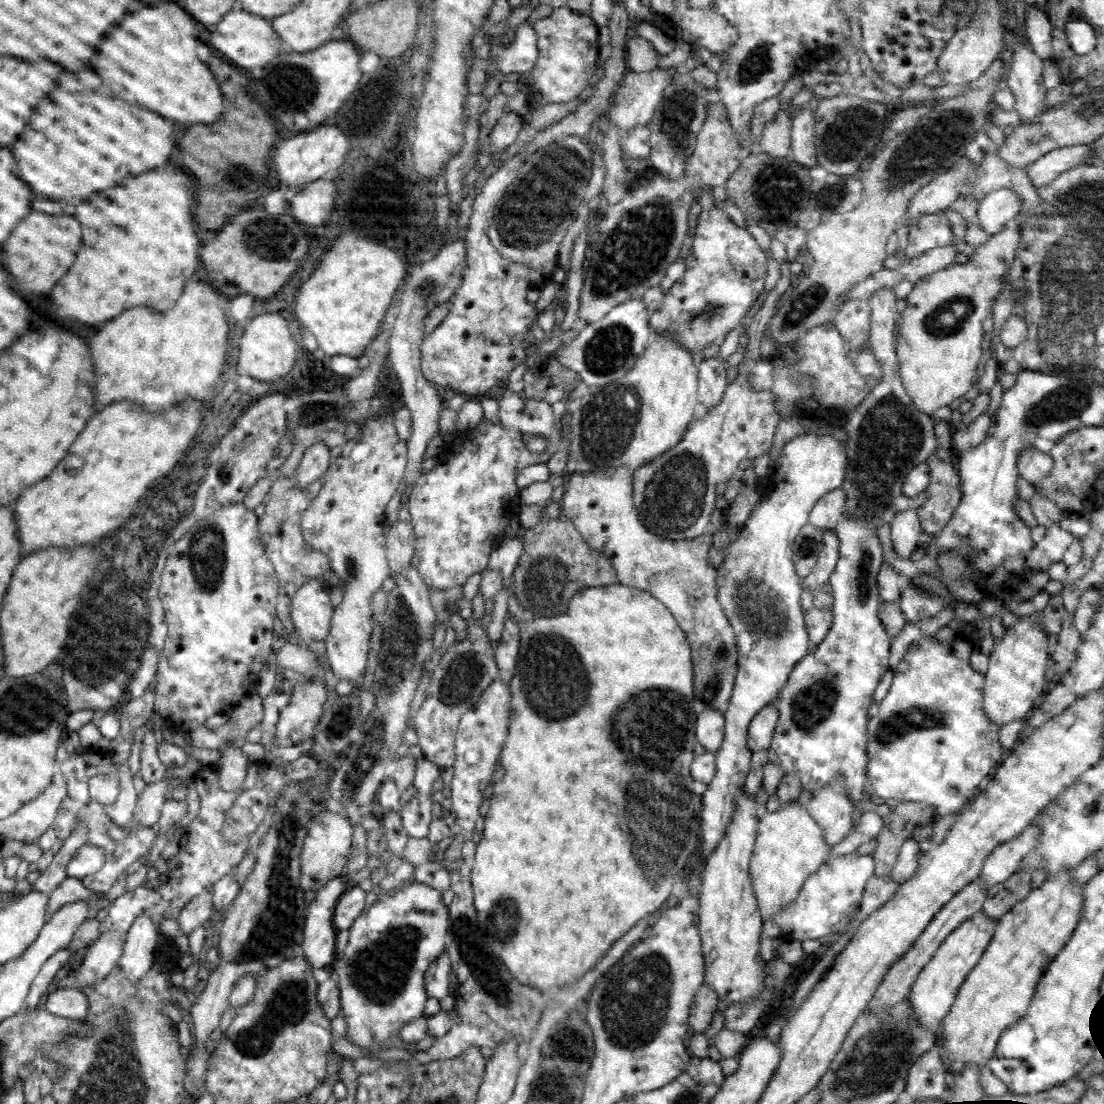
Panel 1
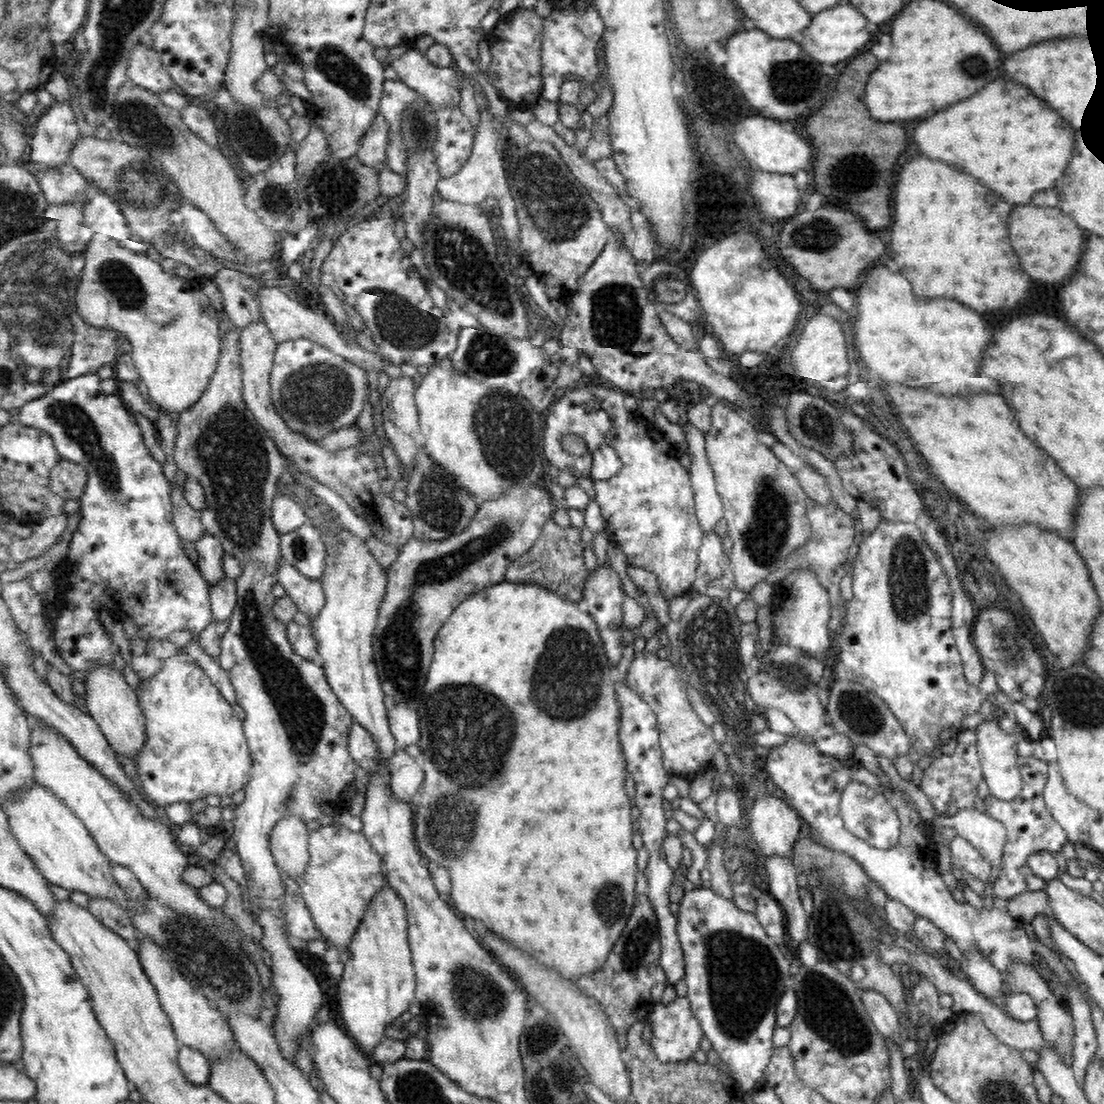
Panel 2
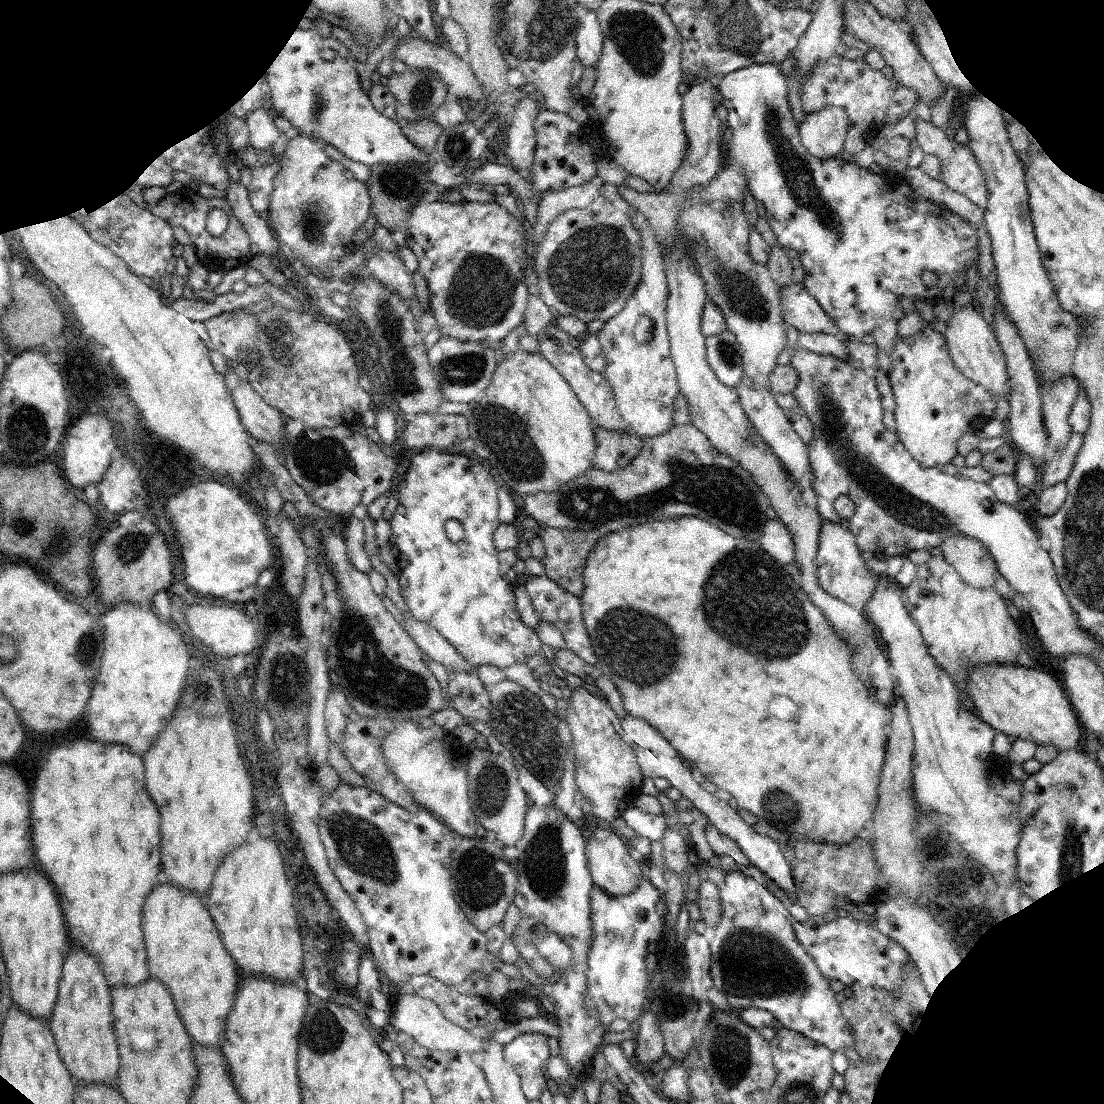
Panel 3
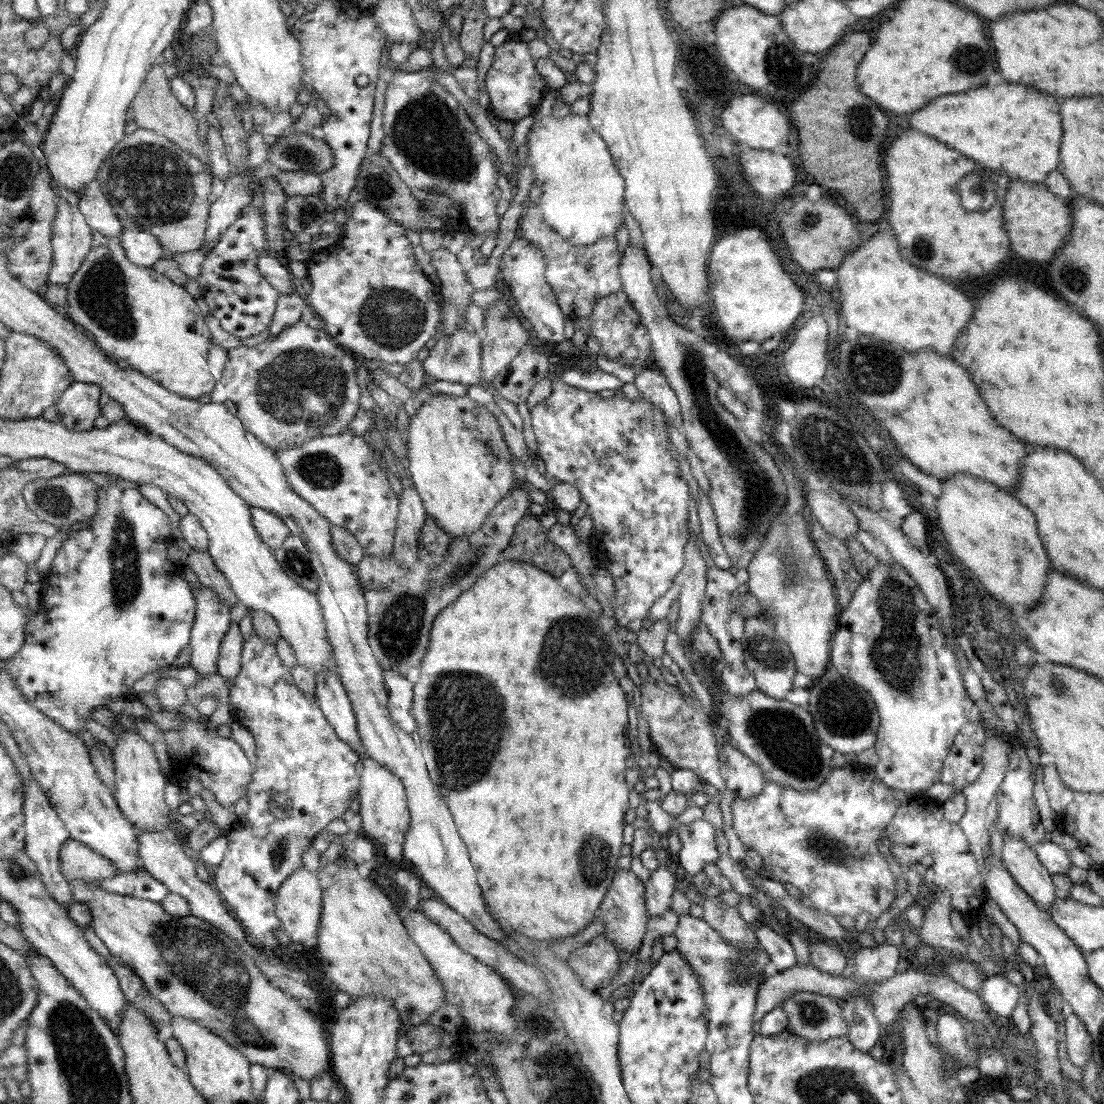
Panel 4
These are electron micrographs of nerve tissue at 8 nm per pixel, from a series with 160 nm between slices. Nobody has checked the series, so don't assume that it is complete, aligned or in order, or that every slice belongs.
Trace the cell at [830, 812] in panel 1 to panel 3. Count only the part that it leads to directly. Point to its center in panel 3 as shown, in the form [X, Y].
[969, 561]

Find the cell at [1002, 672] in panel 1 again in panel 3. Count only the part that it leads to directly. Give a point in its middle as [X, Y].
[974, 352]

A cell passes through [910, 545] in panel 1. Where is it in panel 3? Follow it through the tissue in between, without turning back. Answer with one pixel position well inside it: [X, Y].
[800, 312]

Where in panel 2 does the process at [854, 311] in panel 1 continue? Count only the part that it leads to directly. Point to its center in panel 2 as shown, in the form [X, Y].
[352, 472]

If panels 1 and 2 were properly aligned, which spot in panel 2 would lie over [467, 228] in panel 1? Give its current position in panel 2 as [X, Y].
[627, 227]

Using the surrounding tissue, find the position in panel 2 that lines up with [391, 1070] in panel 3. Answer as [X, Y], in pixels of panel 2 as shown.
[1062, 770]

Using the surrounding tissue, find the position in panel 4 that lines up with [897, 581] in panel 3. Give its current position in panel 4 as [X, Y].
[357, 837]

